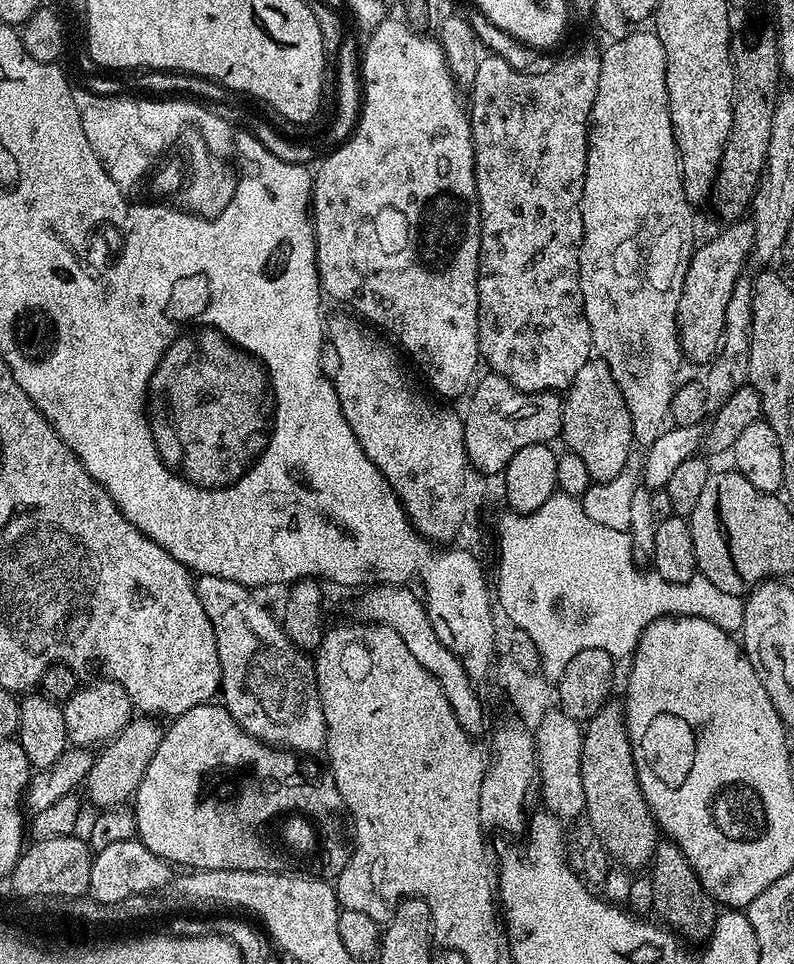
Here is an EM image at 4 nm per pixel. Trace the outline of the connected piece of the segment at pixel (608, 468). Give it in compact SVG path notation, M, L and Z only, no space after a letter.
M593 358L574 374L574 382L569 384L563 397L564 427L562 440L565 440L567 451L578 454L586 470L590 470L593 481L614 479L626 463L627 455L634 449L630 414L626 402L618 390L610 366L599 358Z

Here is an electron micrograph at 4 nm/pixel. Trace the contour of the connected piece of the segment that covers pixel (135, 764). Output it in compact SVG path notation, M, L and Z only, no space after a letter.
M137 715L128 721L127 726L107 746L99 749L100 756L98 752L93 759L86 781L88 796L97 804L97 809L118 808L127 805L135 797L146 774L146 766L150 766L150 758L154 758L154 750L158 750L162 735L161 725L158 726L155 722L157 723L155 719L147 715Z

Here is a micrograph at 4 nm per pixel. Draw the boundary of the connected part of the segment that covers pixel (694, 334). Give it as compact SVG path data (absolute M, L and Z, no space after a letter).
M741 218L729 223L728 228L721 236L708 240L699 245L693 251L692 261L688 264L686 278L682 286L682 298L678 302L678 314L676 315L676 326L680 330L680 347L685 353L688 352L696 360L711 361L715 357L719 347L720 339L724 337L724 323L726 322L726 306L730 302L730 294L738 278L745 271L752 255L752 247L756 242L756 228L751 219Z

